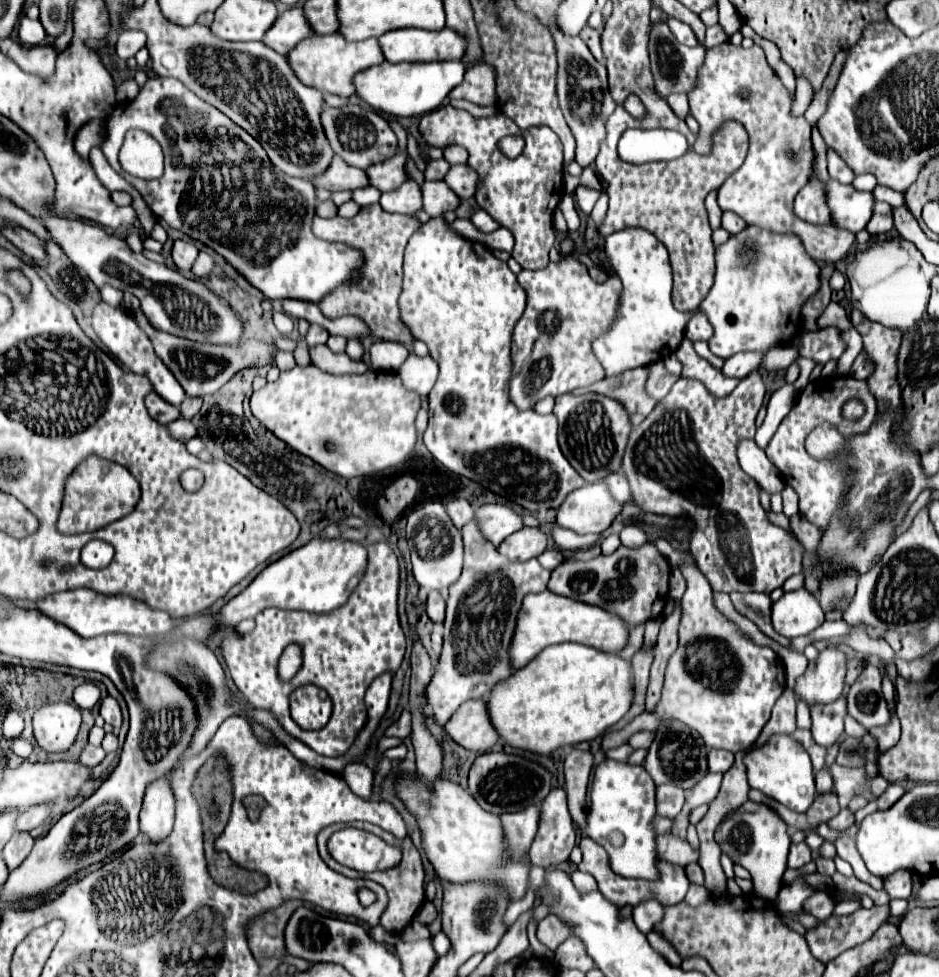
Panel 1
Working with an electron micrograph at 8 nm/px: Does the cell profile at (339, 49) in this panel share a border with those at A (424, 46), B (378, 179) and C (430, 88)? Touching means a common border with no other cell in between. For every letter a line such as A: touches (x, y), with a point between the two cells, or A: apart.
A: touches (381, 48)
B: apart
C: touches (361, 71)

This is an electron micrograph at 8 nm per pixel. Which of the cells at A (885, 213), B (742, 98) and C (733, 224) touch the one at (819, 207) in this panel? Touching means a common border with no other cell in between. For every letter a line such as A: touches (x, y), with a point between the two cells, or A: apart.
A: apart
B: touches (803, 219)
C: apart

